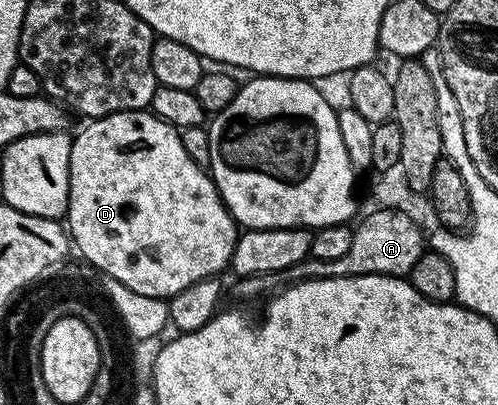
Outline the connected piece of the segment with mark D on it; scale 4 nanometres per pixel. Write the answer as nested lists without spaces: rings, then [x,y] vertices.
[[[130,109],[129,111],[121,111],[120,113],[110,113],[108,117],[96,117],[78,134],[74,134],[71,143],[71,154],[69,155],[69,203],[67,204],[67,211],[65,214],[65,225],[69,230],[70,240],[79,248],[78,256],[87,260],[89,263],[95,267],[104,278],[120,281],[125,287],[129,287],[133,291],[137,291],[137,295],[149,295],[150,297],[162,297],[164,299],[170,299],[173,295],[177,295],[177,291],[185,291],[185,287],[189,287],[193,283],[197,283],[201,279],[206,277],[214,277],[216,275],[222,274],[222,269],[226,270],[231,263],[231,256],[235,250],[235,238],[237,236],[237,222],[234,217],[232,217],[231,212],[227,210],[226,203],[221,199],[219,194],[219,189],[216,187],[215,182],[211,180],[210,172],[204,166],[193,163],[193,159],[189,159],[189,151],[185,151],[185,143],[183,142],[180,130],[176,129],[174,125],[165,123],[156,117],[154,113],[148,111],[147,109]]]

